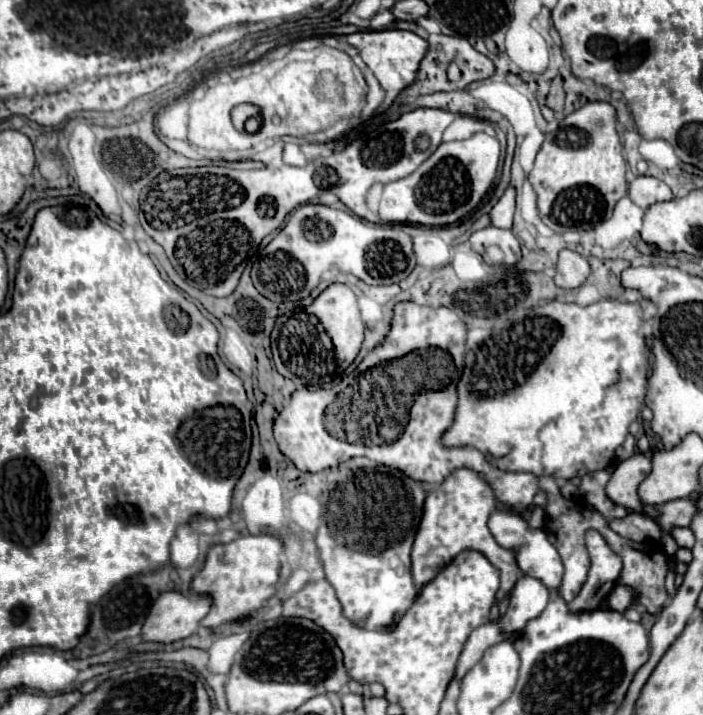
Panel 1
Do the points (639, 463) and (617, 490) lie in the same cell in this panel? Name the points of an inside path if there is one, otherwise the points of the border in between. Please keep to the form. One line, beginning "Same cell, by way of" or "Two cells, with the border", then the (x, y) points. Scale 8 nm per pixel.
Same cell, by way of (624, 474)

